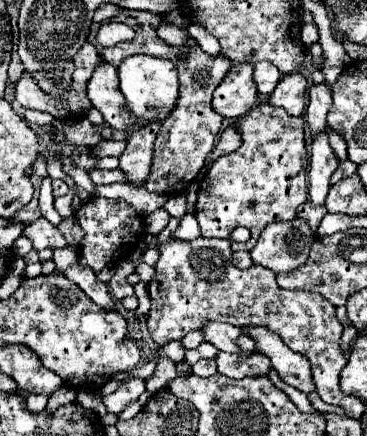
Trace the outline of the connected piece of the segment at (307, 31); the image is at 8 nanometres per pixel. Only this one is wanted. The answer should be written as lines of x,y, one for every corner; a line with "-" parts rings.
308,23
308,25
302,25
302,41
304,41
304,45
308,47
308,45
312,45
314,41
318,41
318,27
314,25
314,23

